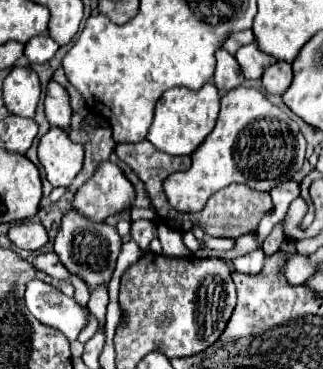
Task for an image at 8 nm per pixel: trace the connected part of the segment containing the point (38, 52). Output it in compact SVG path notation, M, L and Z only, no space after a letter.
M40 34L40 36L26 42L24 56L30 60L30 64L44 64L56 54L58 48L60 46L48 34Z

